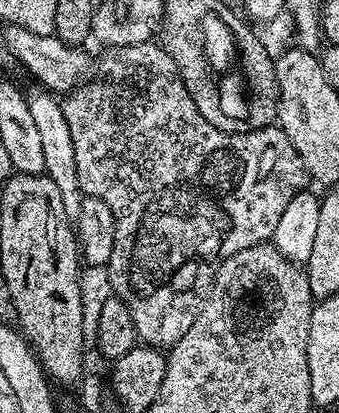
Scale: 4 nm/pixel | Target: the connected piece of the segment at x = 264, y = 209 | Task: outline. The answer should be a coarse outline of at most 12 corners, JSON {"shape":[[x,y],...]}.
{"shape":[[161,44],[65,94],[138,341],[202,261],[269,242],[308,174],[281,127],[204,119]]}

